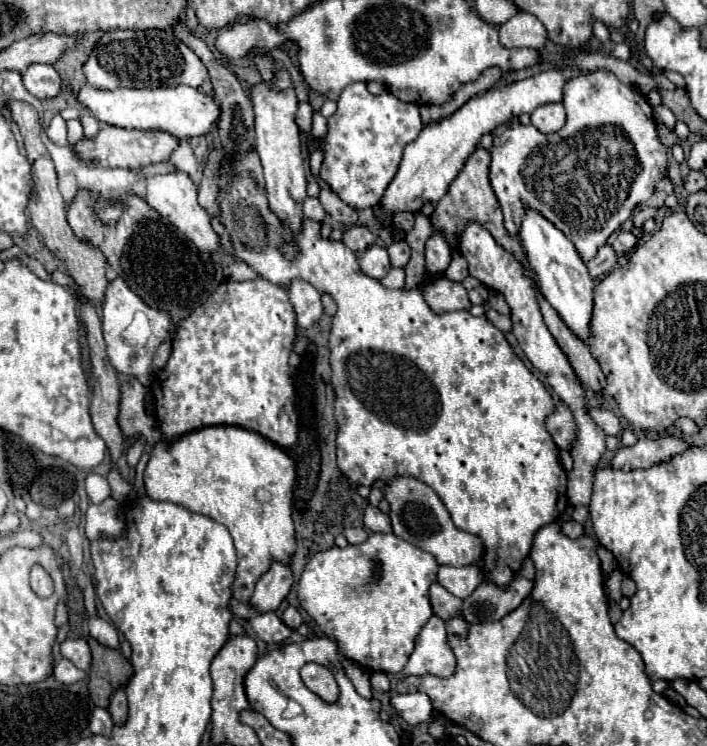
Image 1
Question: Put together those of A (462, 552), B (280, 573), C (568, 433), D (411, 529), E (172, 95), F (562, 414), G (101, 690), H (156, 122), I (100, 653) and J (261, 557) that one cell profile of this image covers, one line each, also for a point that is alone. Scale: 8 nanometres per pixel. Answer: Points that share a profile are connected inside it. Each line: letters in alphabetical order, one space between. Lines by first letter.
A D
B
C F
E H
G I
J

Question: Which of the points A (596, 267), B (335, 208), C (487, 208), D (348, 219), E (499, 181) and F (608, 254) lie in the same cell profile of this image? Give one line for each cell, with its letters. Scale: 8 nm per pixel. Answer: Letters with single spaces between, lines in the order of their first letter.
A F
B D
C
E

